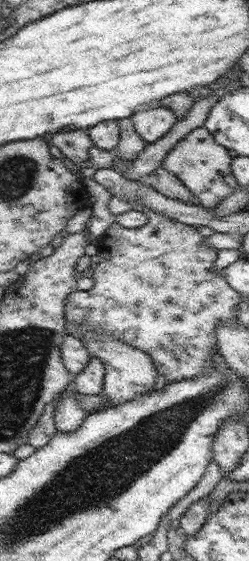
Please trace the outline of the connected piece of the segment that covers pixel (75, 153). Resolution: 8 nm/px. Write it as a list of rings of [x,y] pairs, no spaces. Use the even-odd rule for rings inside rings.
[[[84,129],[55,133],[51,144],[60,150],[58,155],[68,158],[80,169],[84,167],[83,163],[89,160],[89,148],[94,145],[88,131]]]

